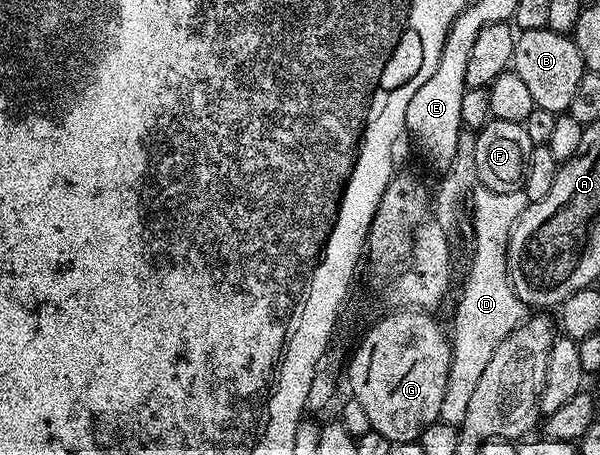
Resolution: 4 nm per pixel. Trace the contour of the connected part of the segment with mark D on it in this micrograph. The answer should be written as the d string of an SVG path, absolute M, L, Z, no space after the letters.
M481 185L475 186L473 191L469 199L471 198L470 203L474 206L474 252L470 255L470 268L466 271L466 280L462 283L458 304L454 307L450 372L442 406L442 415L446 417L460 417L465 413L468 409L468 400L471 399L472 392L484 374L488 361L492 361L492 353L496 353L500 341L504 341L504 337L508 337L508 333L515 331L528 317L528 308L520 301L508 273L508 241L516 221L526 208L526 192L519 189L512 193L492 193L492 189Z

